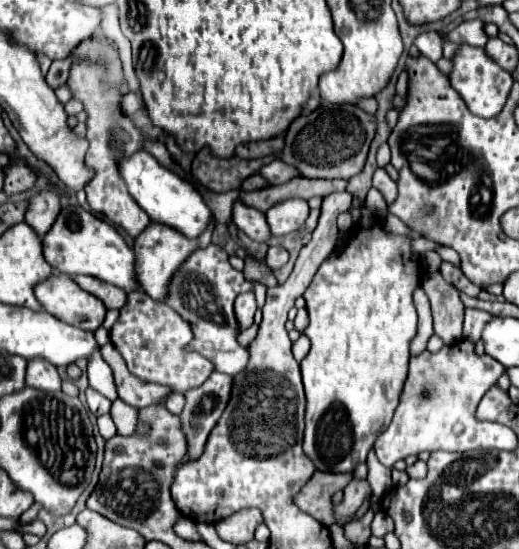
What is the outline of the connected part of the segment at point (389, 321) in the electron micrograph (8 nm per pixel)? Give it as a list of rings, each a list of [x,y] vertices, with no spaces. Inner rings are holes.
[[[376,221],[372,223],[368,229],[352,229],[350,231],[350,241],[346,245],[346,249],[338,255],[338,257],[330,257],[326,259],[320,269],[314,275],[314,281],[310,283],[310,287],[304,293],[306,299],[306,309],[310,315],[310,325],[306,327],[304,335],[310,337],[312,347],[310,353],[302,359],[300,367],[302,367],[302,381],[304,381],[304,389],[306,389],[306,431],[304,431],[304,453],[312,459],[312,463],[316,465],[318,471],[328,471],[328,473],[346,473],[346,471],[354,471],[354,467],[362,461],[366,461],[368,451],[372,449],[374,441],[378,439],[378,435],[382,431],[386,431],[386,427],[392,421],[392,415],[398,407],[400,395],[402,395],[402,387],[406,381],[406,373],[408,373],[408,359],[410,359],[410,339],[416,333],[416,323],[418,323],[418,315],[414,309],[414,301],[412,301],[412,293],[416,289],[416,285],[420,283],[422,277],[422,265],[420,261],[416,261],[418,257],[412,255],[410,251],[410,237],[402,237],[402,235],[394,235],[388,233],[386,229],[382,229],[382,223]]]

